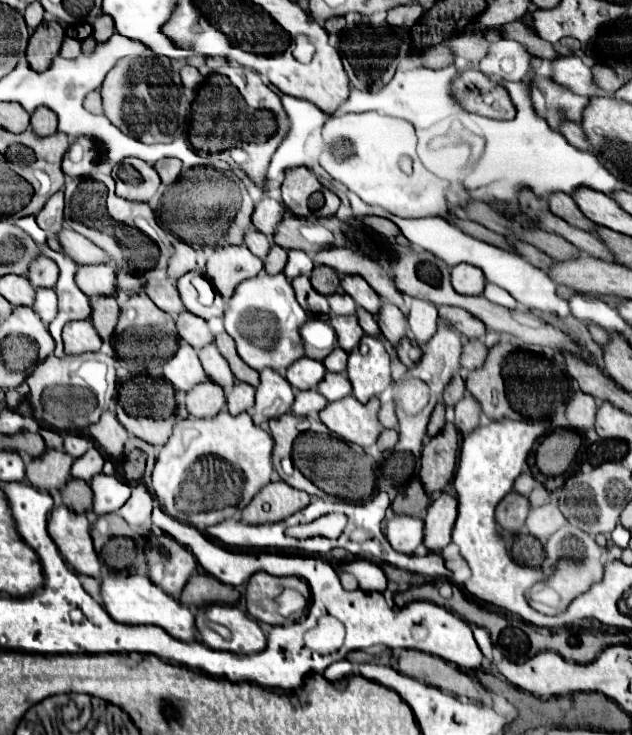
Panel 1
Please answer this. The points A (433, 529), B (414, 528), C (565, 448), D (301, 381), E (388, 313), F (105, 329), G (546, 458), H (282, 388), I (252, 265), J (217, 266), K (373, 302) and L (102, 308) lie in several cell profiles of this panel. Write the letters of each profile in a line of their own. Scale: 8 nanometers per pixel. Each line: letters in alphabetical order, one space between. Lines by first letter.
A
B
C G
D
E
F L
H
I J
K

